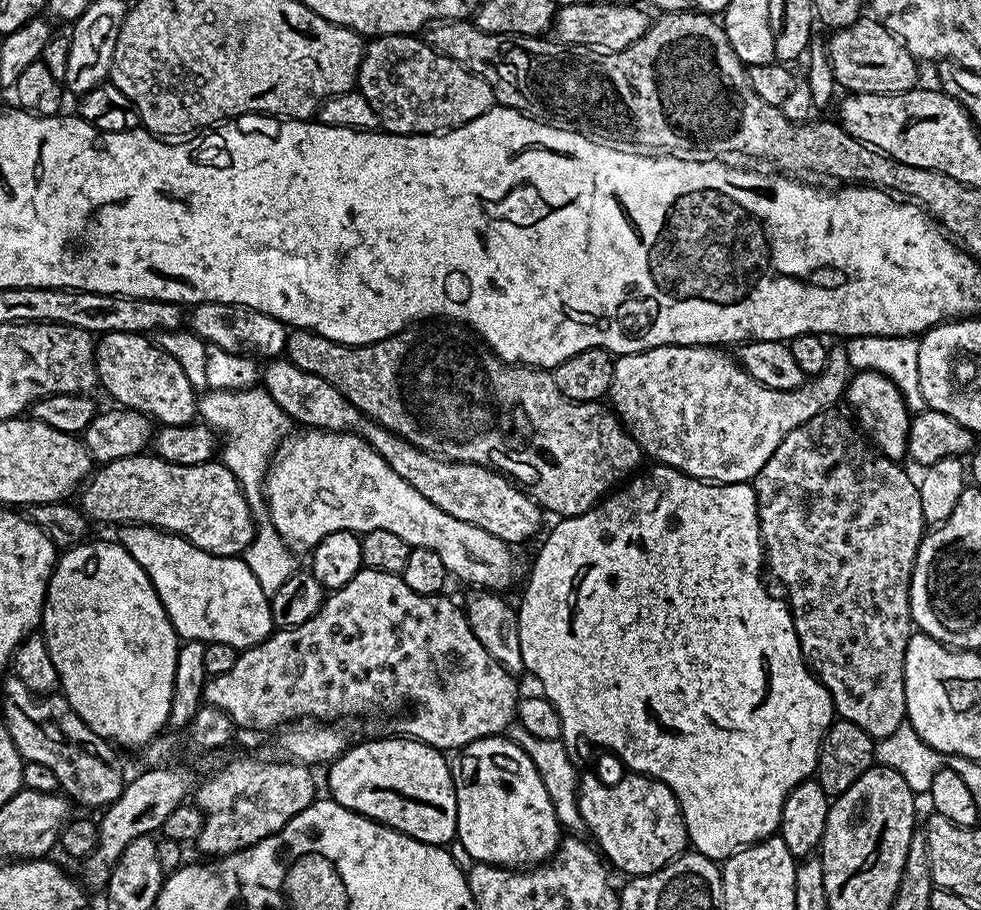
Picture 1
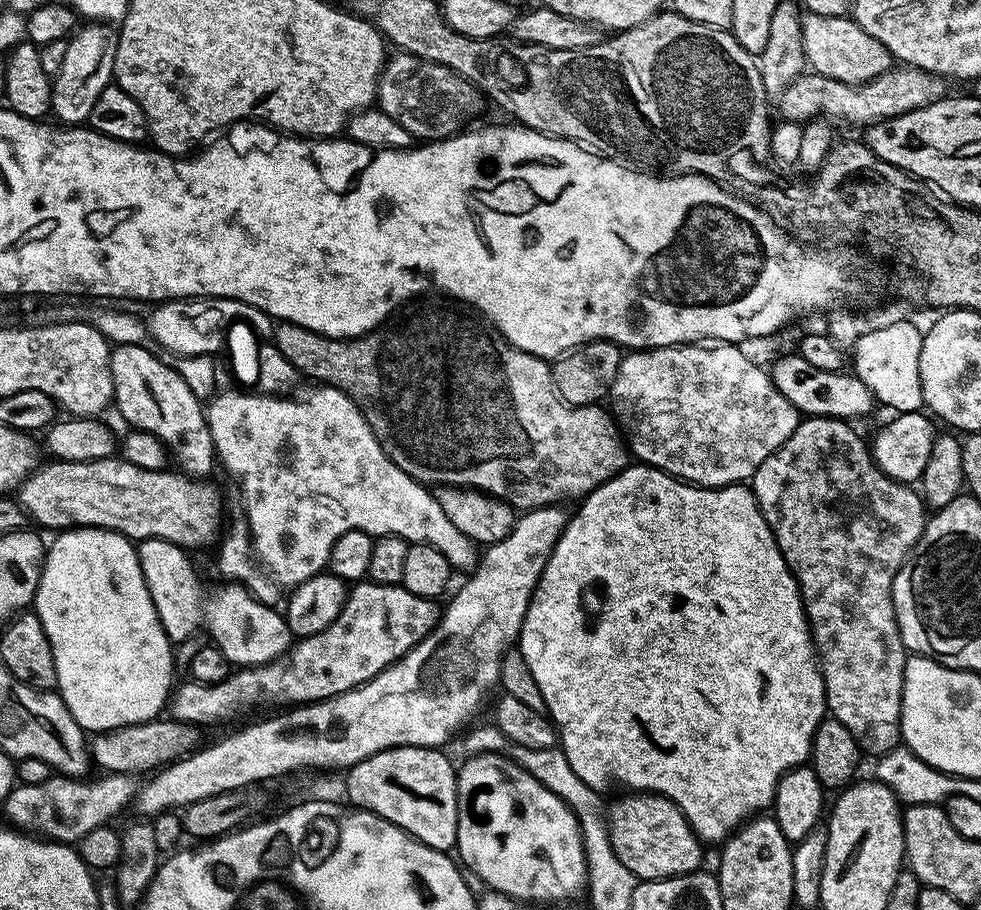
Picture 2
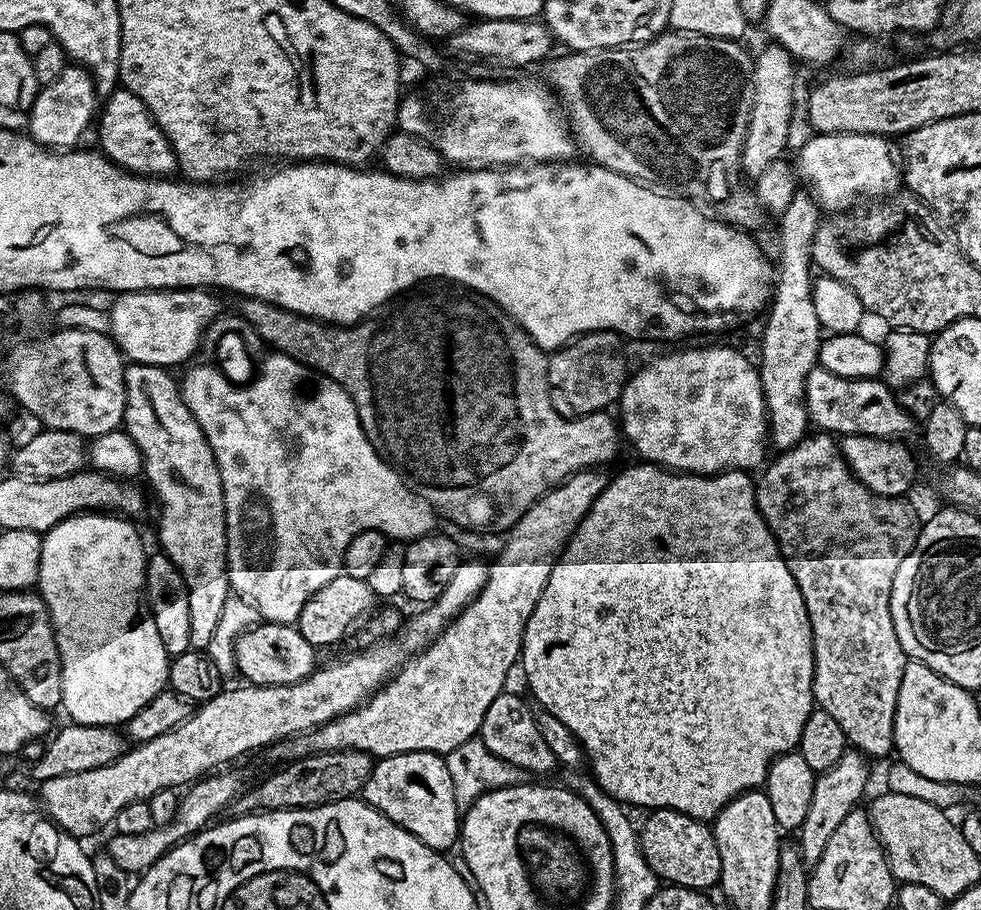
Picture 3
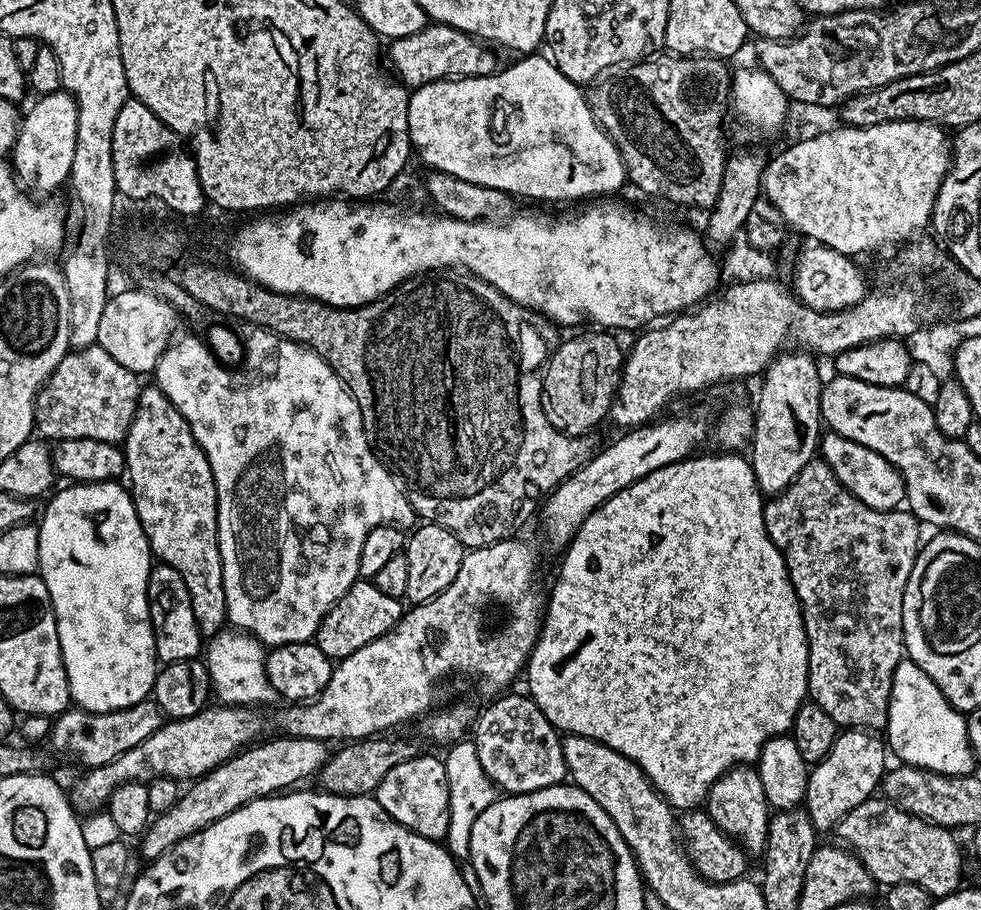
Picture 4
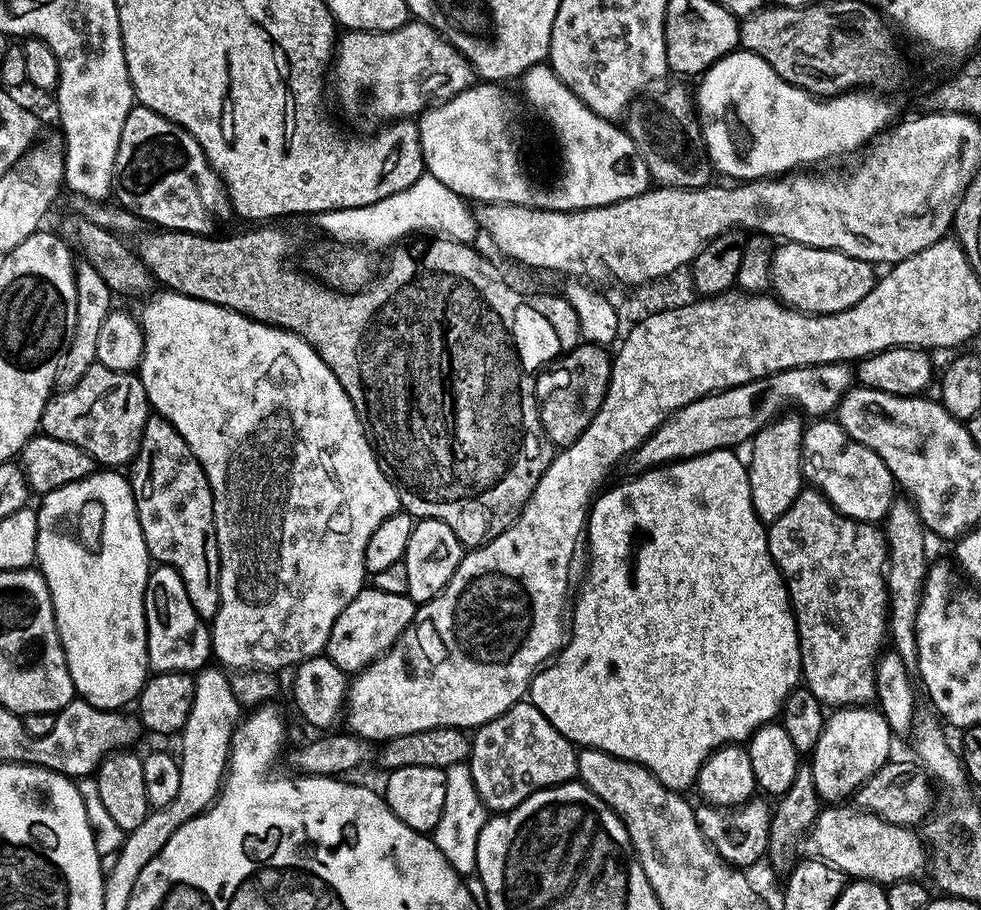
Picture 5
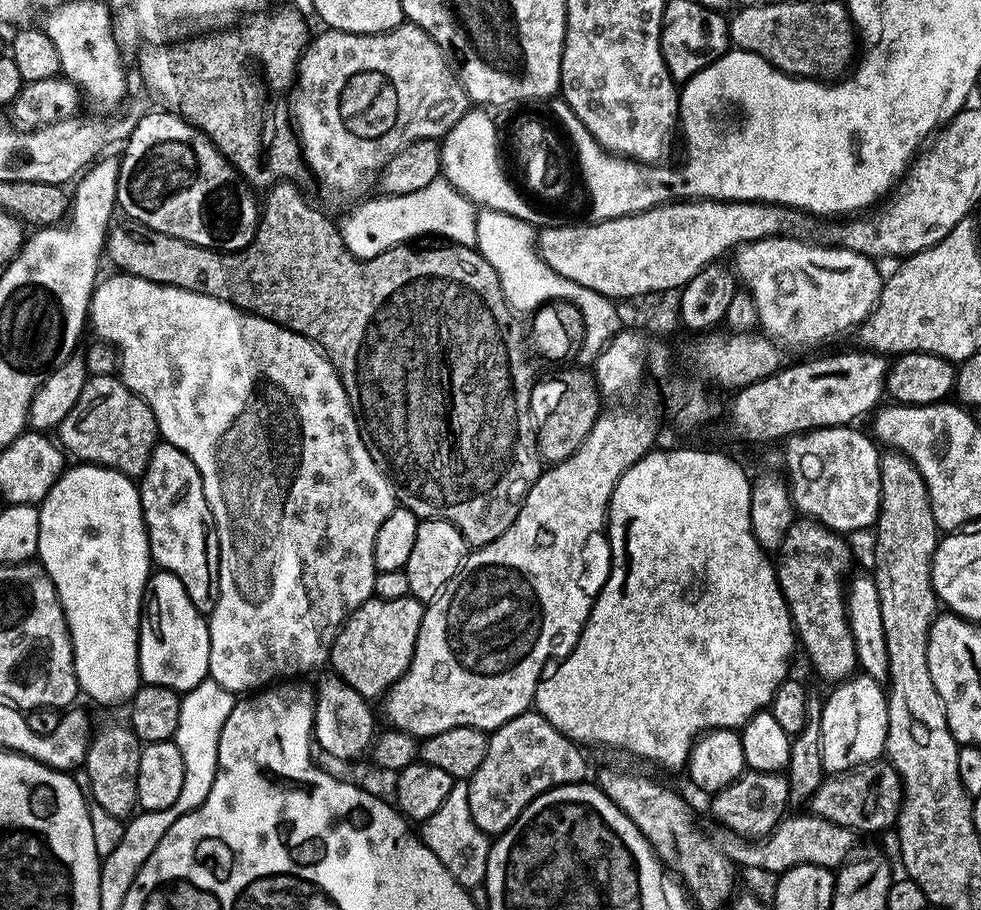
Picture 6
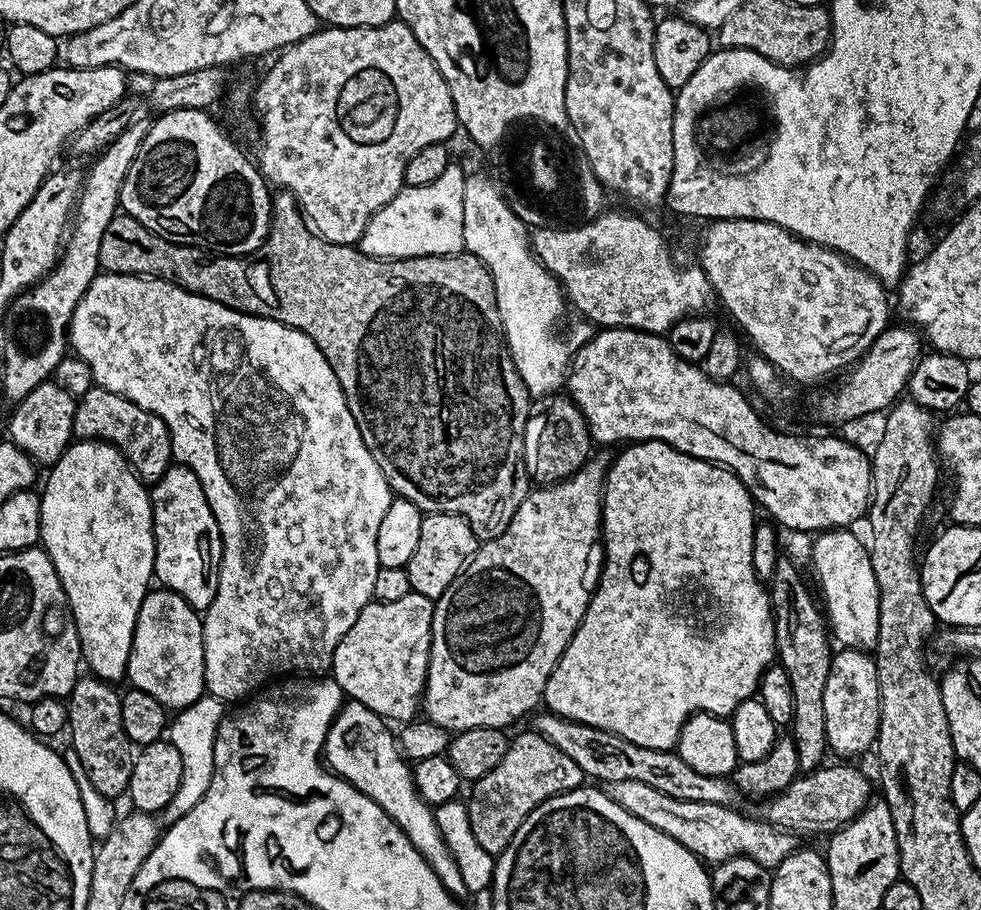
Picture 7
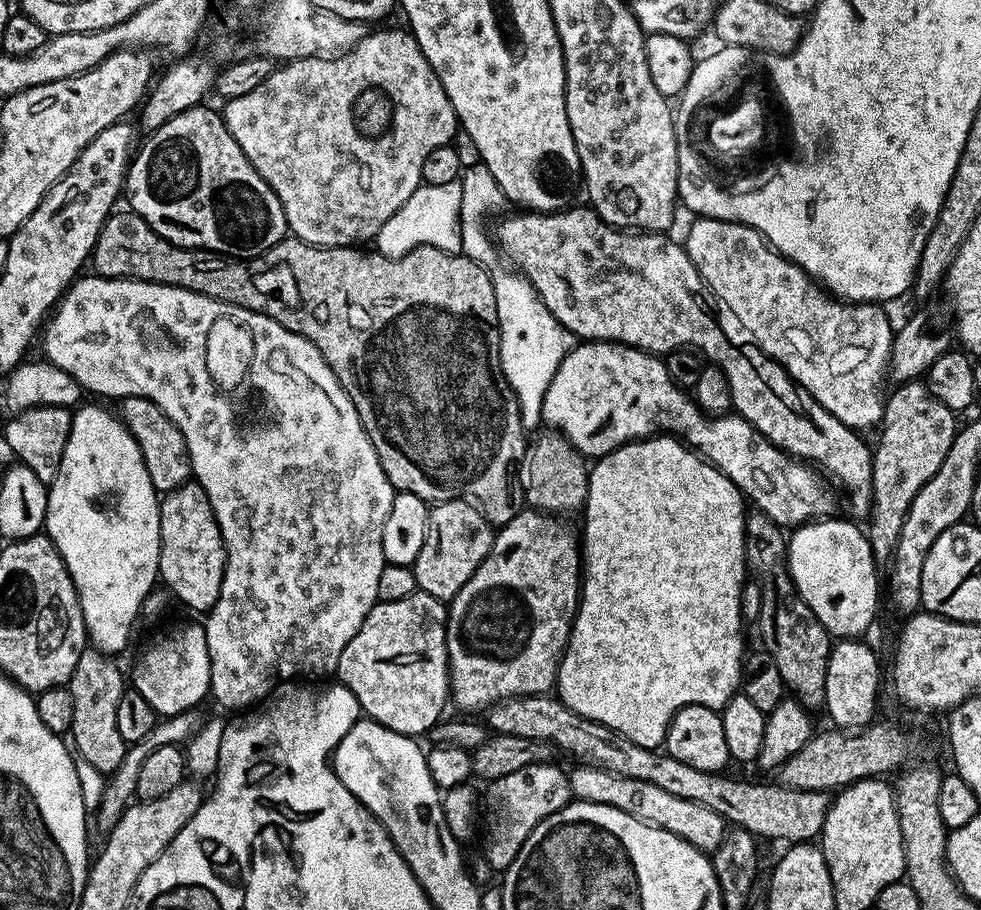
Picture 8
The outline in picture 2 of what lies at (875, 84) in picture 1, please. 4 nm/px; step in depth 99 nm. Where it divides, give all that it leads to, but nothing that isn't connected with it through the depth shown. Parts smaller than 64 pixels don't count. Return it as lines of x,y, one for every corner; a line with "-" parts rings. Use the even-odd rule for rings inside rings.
808,12
802,19
802,46
807,67
815,75
834,78
843,84
865,84
894,64
886,46
882,46
878,38
870,38
870,34
866,34
866,30
848,16
823,16

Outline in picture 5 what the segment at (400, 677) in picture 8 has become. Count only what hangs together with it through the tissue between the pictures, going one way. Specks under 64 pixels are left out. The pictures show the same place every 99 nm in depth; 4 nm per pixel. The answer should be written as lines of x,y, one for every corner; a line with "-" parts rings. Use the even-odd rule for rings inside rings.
371,586
360,589
350,606
338,614
334,630
330,630
326,655
345,674
361,672
368,664
373,664
379,656
391,648
393,642
403,634
406,626
414,618
418,605
407,594
386,594

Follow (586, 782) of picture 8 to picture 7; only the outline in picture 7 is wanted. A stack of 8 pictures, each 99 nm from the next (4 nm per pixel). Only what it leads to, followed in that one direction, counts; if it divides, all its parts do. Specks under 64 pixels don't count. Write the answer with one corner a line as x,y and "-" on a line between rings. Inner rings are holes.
614,782
607,785
606,791
610,799
622,806
622,810
662,830
708,866
735,856
745,856
754,858
754,862
764,868
775,870
798,848
798,840
793,833
785,828
776,828
764,818
751,820
736,808
714,806
714,802
682,802
678,798
670,798
670,794
662,794
662,790
654,790
654,786
646,786
646,782

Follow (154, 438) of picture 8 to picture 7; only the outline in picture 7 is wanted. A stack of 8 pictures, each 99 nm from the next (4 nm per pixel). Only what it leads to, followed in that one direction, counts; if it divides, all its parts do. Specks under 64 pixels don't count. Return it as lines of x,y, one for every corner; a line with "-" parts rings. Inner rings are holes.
99,386
90,387
79,397
72,434
76,440
102,440
106,444
113,444
124,455
124,460
136,477
148,486
156,484
174,463
172,439
166,422
162,422
162,418
153,412
142,410
125,396

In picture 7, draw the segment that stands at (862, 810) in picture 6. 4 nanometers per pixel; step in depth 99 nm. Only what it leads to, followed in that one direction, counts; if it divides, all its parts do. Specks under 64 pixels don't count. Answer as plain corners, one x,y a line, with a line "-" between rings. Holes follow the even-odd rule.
852,762
825,763
796,777
790,786
775,793
767,801
766,819
776,828
785,828
797,837
812,836
815,832
831,834
849,824
864,808
867,808
872,796
872,784
868,776

